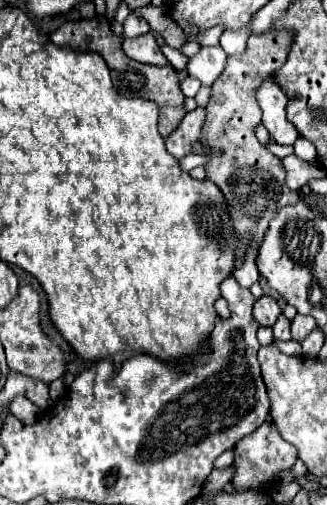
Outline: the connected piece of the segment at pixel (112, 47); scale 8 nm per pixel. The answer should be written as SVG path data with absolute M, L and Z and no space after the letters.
M93 16L91 20L77 20L77 22L65 22L61 28L57 28L51 34L51 42L57 46L69 46L75 52L97 52L105 58L109 70L111 70L111 80L115 90L125 96L125 98L145 98L145 100L153 100L159 104L161 108L161 118L159 118L159 132L163 138L167 138L177 124L183 120L185 116L185 96L179 88L179 76L175 72L173 66L149 66L149 64L141 64L131 60L123 48L121 48L121 38L115 36L111 32L111 24L105 16Z

